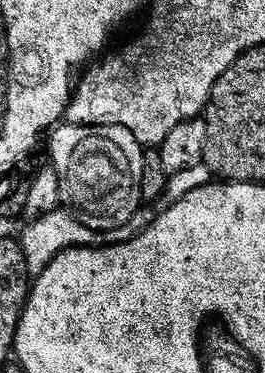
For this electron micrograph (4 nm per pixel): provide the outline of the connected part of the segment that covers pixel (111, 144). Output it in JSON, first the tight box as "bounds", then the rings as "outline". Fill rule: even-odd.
{"bounds":[49,123,143,229],"outline":[[[59,123],[49,130],[49,164],[56,171],[59,202],[89,229],[118,229],[140,206],[140,171],[143,146],[119,125]]]}

